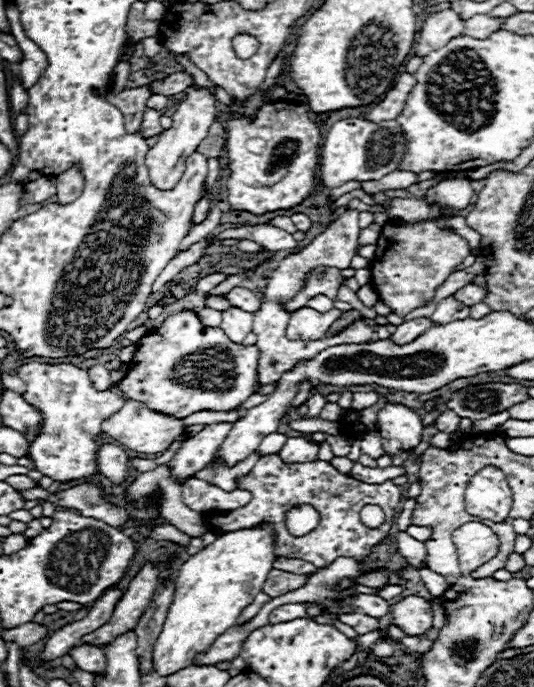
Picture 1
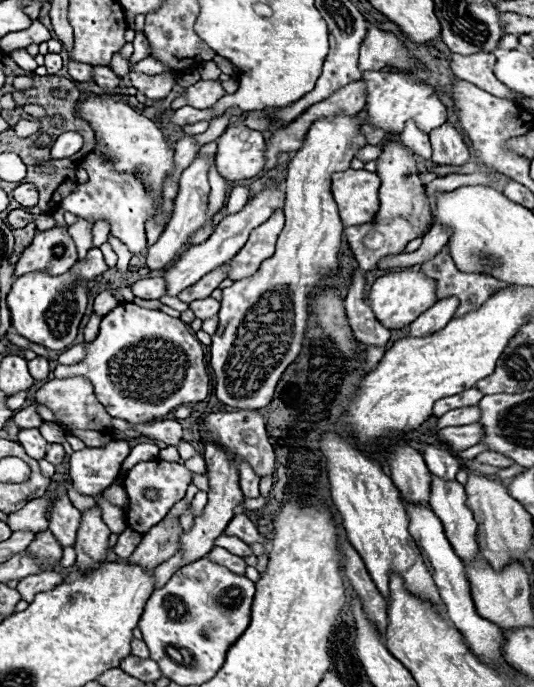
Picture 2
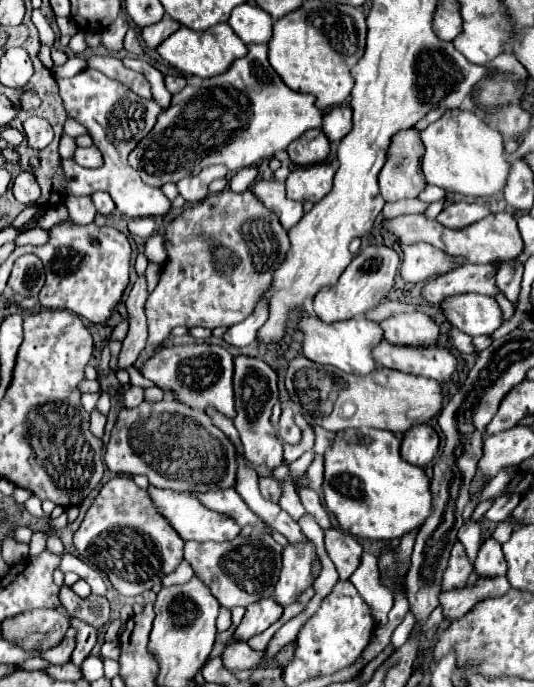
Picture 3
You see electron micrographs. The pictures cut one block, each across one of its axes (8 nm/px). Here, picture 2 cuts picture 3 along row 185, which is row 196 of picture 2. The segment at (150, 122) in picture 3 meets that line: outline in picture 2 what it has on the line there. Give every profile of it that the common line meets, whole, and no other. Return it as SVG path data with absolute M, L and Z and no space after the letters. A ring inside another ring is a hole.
M94 152L86 156L82 168L86 168L88 172L88 182L78 184L74 192L60 202L59 207L88 222L106 220L110 224L110 234L120 242L124 242L134 256L142 256L146 250L144 222L154 212L154 202L148 198L144 184L132 174L114 172L112 162L106 156L98 156Z

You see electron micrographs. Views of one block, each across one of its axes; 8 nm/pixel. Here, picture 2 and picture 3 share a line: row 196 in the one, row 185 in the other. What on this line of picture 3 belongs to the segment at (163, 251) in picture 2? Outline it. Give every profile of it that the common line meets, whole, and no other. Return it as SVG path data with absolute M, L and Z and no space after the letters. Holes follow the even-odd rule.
M214 164L214 166L206 166L200 174L196 176L188 176L184 180L180 180L176 186L178 186L178 192L180 196L190 202L190 204L196 204L196 202L202 202L208 194L208 184L216 178L224 178L228 174L228 168L222 166L222 164Z

